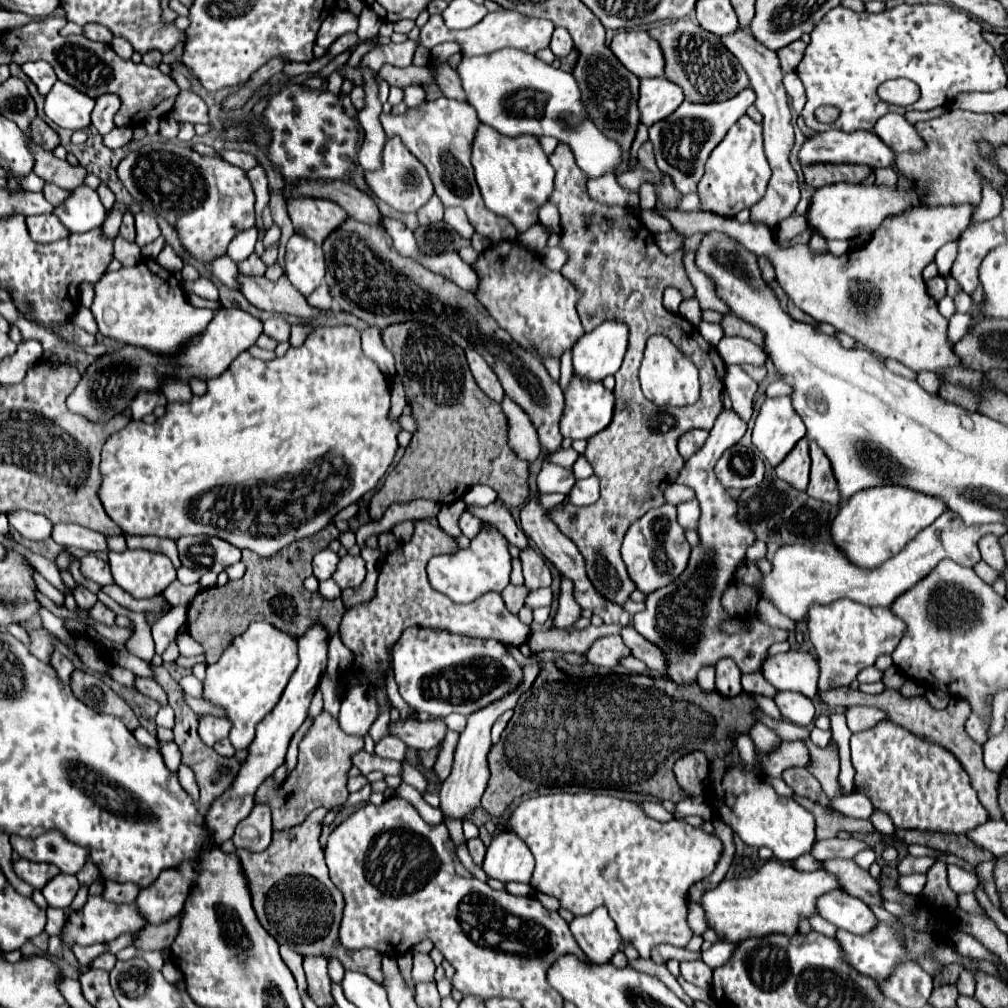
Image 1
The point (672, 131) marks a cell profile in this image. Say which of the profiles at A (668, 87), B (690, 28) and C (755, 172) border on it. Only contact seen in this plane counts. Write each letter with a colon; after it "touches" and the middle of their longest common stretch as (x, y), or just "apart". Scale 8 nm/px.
A: touches (667, 115)
B: touches (715, 102)
C: touches (713, 149)

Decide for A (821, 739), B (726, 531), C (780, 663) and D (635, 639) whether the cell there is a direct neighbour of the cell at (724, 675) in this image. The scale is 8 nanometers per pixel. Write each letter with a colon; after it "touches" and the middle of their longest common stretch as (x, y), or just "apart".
A: apart
B: touches (732, 661)
C: apart
D: apart

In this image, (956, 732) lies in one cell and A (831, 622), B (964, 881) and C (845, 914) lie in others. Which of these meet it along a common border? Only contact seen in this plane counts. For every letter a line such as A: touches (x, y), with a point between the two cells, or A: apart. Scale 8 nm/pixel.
A: touches (834, 688)
B: apart
C: apart

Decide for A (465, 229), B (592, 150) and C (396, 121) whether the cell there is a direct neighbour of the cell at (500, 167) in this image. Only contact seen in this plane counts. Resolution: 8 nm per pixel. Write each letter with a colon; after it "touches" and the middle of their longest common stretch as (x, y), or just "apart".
A: apart
B: touches (507, 135)
C: touches (479, 187)

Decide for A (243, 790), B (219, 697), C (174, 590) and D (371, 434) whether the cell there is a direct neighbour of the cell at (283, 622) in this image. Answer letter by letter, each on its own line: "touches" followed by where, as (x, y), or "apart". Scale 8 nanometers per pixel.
A: touches (310, 626)
B: touches (246, 628)
C: touches (194, 596)
D: touches (284, 546)

